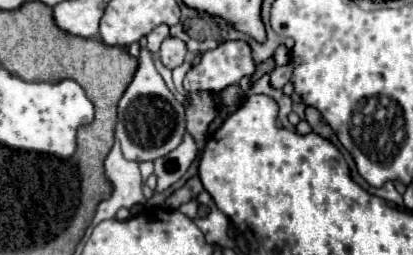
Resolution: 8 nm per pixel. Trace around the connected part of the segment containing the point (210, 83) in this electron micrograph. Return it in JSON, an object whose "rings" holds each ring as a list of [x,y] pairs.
{"rings":[[[245,40],[223,42],[215,50],[201,56],[201,62],[193,66],[183,88],[187,92],[221,92],[225,86],[237,84],[241,78],[255,72],[253,50]]]}

